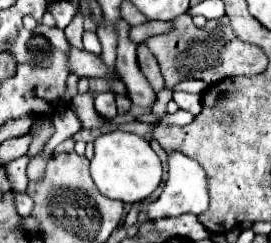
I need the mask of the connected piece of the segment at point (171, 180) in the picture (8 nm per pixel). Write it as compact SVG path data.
M171 152L169 154L169 172L167 172L167 182L163 186L161 196L147 206L147 216L151 220L167 218L167 216L179 216L179 214L203 214L209 208L209 194L207 194L207 180L205 180L205 170L201 166L183 156L181 152Z

